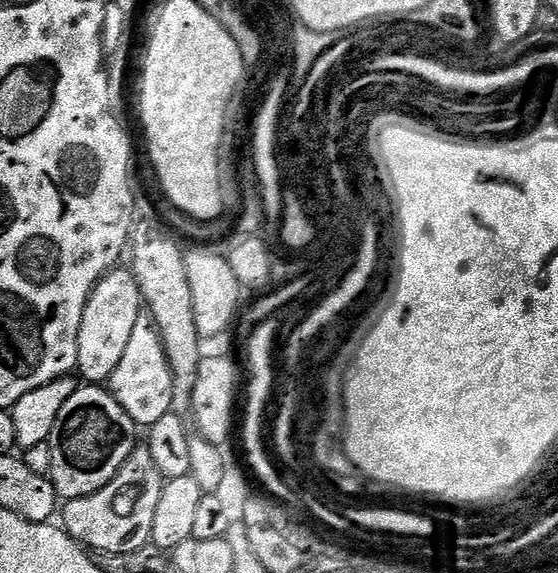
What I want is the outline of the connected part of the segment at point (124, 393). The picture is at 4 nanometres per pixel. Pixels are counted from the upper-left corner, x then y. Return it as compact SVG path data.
M139 318L136 327L132 329L132 338L128 338L128 350L124 350L124 358L120 358L120 366L112 370L108 381L108 390L124 406L128 418L132 418L139 426L149 426L160 422L164 414L168 414L174 408L174 371L166 357L166 351L162 345L162 335L149 319Z

